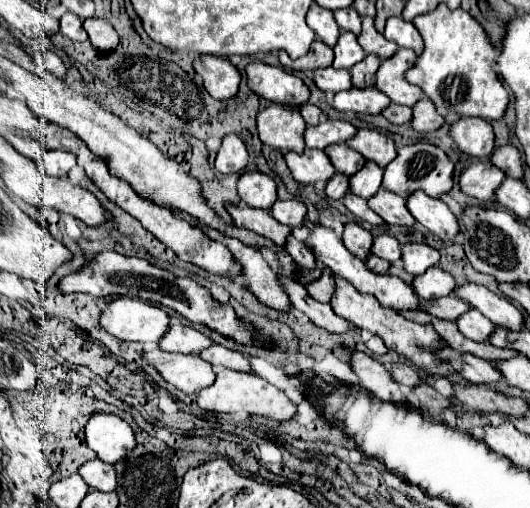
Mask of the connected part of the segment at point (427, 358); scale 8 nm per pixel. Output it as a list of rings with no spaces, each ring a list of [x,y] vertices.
[[[335,277],[335,293],[333,293],[333,299],[331,299],[331,307],[339,317],[351,321],[359,329],[367,329],[373,335],[379,335],[387,343],[389,349],[395,349],[399,355],[411,359],[417,367],[425,369],[429,375],[445,375],[445,373],[451,371],[451,365],[447,365],[445,361],[439,361],[439,357],[433,351],[435,345],[445,347],[445,343],[437,337],[435,329],[431,329],[431,323],[419,325],[415,321],[401,317],[393,309],[381,307],[379,301],[375,301],[375,297],[371,297],[369,293],[359,293],[349,281],[343,281],[343,277]]]

